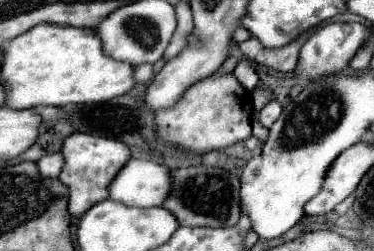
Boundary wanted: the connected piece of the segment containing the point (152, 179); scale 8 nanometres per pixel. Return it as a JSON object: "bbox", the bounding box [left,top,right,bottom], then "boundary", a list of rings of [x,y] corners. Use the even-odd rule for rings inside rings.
{"bbox":[109,158,171,208],"boundary":[[[131,158],[131,162],[115,176],[115,182],[111,184],[109,190],[111,200],[123,202],[127,206],[139,206],[139,208],[161,206],[169,194],[171,194],[171,170],[163,164],[151,160],[137,160],[137,158]]]}

